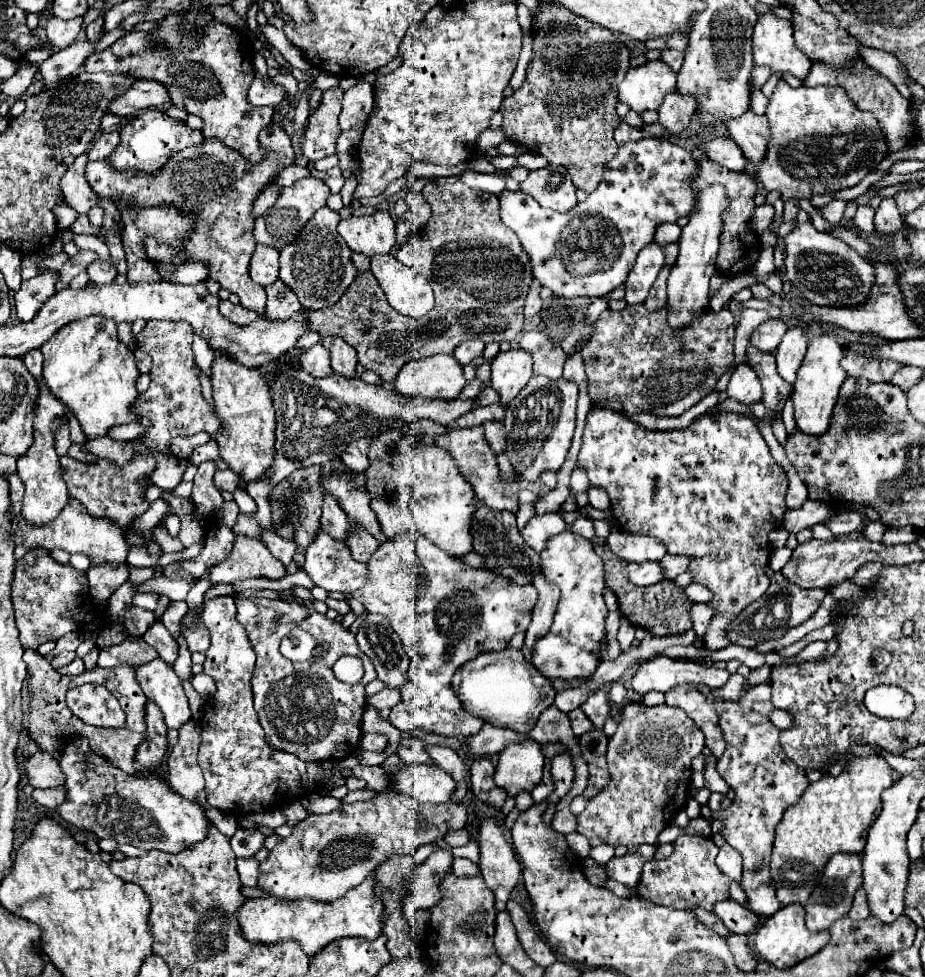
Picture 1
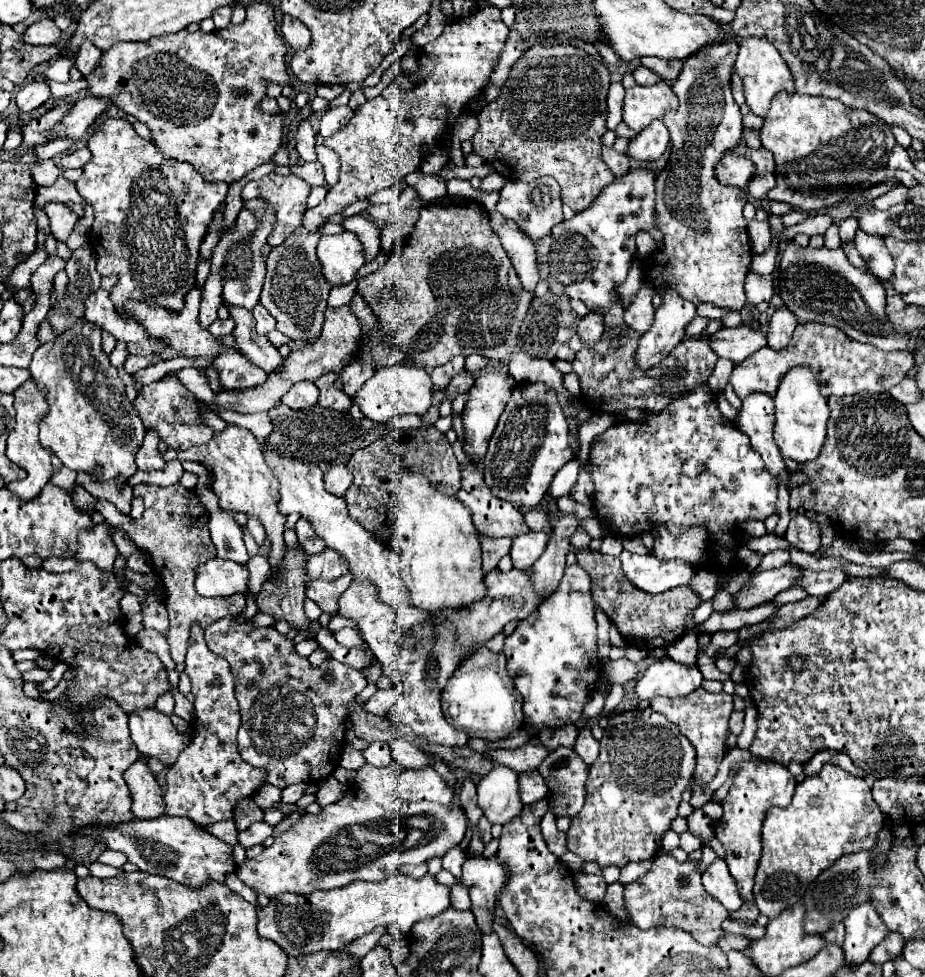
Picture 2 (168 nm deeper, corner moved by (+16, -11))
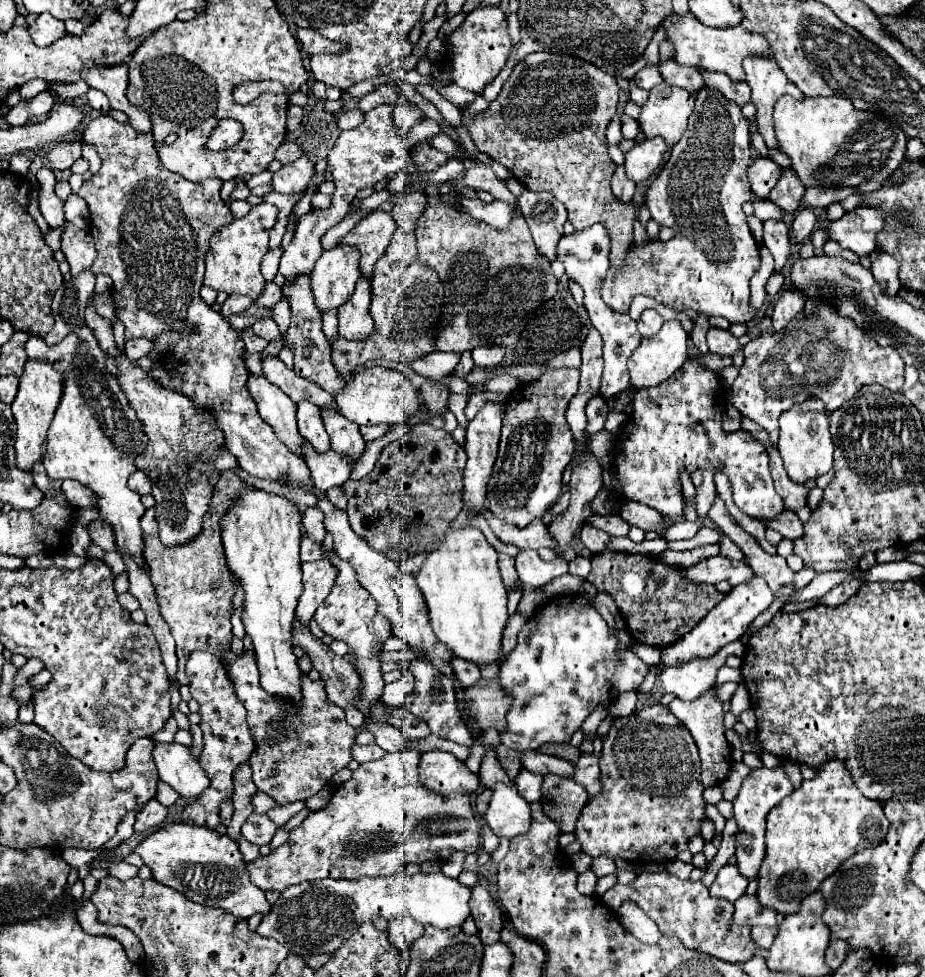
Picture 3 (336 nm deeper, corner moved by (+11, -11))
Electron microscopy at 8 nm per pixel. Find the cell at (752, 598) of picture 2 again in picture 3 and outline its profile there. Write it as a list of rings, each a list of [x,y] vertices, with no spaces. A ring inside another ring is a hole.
[[[753,576],[753,580],[749,580],[749,584],[739,584],[737,588],[733,588],[723,600],[721,604],[717,604],[703,620],[701,624],[697,624],[697,628],[693,628],[691,632],[687,632],[681,640],[669,644],[667,648],[661,650],[661,666],[681,666],[687,664],[691,660],[697,658],[711,658],[715,656],[723,646],[727,646],[729,642],[739,640],[749,624],[773,602],[773,592],[769,592],[769,586],[765,584],[765,580],[761,580],[761,576]]]

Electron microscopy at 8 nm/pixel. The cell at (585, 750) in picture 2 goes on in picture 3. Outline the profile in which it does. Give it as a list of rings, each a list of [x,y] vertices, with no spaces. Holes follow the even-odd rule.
[[[583,754],[579,758],[579,762],[575,764],[575,782],[581,784],[587,790],[589,800],[595,798],[597,794],[601,794],[601,778],[599,778],[601,770],[599,770],[599,762],[593,754]]]

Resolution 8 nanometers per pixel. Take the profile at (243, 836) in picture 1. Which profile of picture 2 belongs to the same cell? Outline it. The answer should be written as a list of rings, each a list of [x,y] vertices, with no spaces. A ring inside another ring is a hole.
[[[266,822],[252,824],[252,828],[248,828],[248,830],[244,830],[244,832],[238,834],[238,844],[242,848],[250,848],[250,846],[262,844],[268,836],[272,836],[272,828]]]

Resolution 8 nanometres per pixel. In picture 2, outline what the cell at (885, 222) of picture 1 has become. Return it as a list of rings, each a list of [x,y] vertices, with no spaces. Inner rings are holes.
[[[862,230],[856,232],[856,248],[860,252],[860,256],[868,262],[872,274],[876,278],[882,278],[882,280],[888,280],[892,276],[892,256],[890,252],[886,250],[884,246],[884,238],[880,236],[872,236],[872,234],[864,234]]]

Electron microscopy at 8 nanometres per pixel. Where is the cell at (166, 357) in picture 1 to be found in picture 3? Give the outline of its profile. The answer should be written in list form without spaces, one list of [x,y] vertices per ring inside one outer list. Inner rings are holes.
[[[137,338],[137,340],[125,340],[125,348],[123,350],[127,350],[129,358],[147,356],[149,350],[151,350],[151,342],[149,340],[141,340],[141,338]]]

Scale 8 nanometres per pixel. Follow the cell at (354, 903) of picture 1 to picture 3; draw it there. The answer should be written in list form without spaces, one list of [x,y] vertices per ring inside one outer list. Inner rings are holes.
[[[399,872],[389,878],[361,878],[361,880],[317,880],[303,882],[299,886],[289,886],[281,892],[279,900],[271,906],[271,912],[263,916],[259,928],[255,930],[261,936],[275,938],[285,944],[293,954],[331,954],[335,952],[359,924],[371,920],[371,916],[381,914],[391,920],[403,912],[403,906],[411,916],[421,924],[433,924],[437,928],[455,928],[461,926],[469,916],[469,898],[471,890],[459,880],[445,876],[443,872],[435,874],[413,874],[405,876]]]

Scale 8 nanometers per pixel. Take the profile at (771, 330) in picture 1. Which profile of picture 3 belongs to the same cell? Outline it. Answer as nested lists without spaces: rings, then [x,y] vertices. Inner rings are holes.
[[[719,328],[707,330],[707,346],[709,352],[719,356],[733,356],[741,348],[737,338],[729,330],[719,330]]]

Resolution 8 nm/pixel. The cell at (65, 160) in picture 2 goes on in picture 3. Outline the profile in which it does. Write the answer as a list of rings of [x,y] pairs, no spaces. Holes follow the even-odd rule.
[[[61,142],[61,144],[55,144],[47,152],[47,162],[55,170],[71,168],[71,164],[77,158],[81,158],[81,144],[79,142]]]

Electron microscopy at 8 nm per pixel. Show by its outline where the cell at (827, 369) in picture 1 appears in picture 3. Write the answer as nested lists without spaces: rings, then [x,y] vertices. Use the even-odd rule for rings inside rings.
[[[805,400],[801,404],[795,404],[789,412],[781,414],[779,428],[781,428],[779,454],[783,458],[787,476],[793,482],[805,484],[807,480],[817,480],[819,476],[827,474],[833,468],[835,446],[829,434],[829,418],[821,400]]]

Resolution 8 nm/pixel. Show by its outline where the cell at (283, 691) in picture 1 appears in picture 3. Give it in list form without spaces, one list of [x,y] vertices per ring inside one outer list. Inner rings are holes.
[[[227,652],[223,656],[229,666],[229,678],[235,684],[237,698],[247,710],[247,722],[251,736],[255,740],[255,752],[251,754],[253,780],[259,792],[271,796],[277,804],[291,804],[297,800],[307,800],[317,794],[335,772],[347,768],[351,762],[349,746],[355,742],[355,736],[361,732],[345,722],[345,712],[327,698],[325,686],[321,680],[305,678],[305,708],[301,712],[293,712],[293,708],[285,708],[285,704],[277,704],[259,684],[255,656],[251,652],[243,652],[235,656]]]

